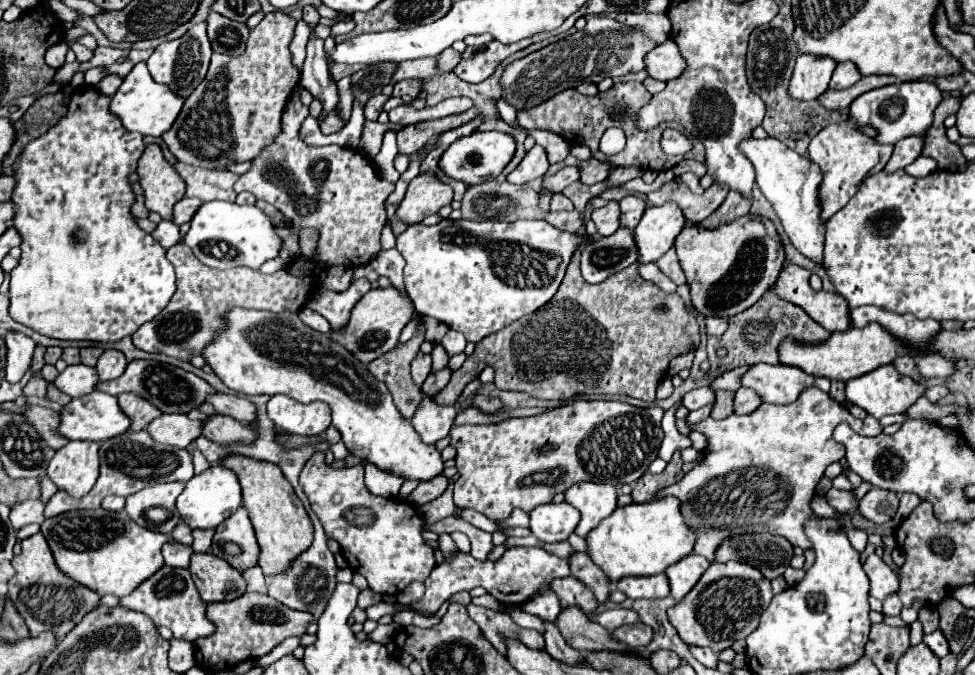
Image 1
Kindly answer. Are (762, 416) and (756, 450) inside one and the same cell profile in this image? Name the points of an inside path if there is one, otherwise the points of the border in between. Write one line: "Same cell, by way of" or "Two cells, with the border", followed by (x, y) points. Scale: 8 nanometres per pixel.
Same cell, by way of (760, 432)

